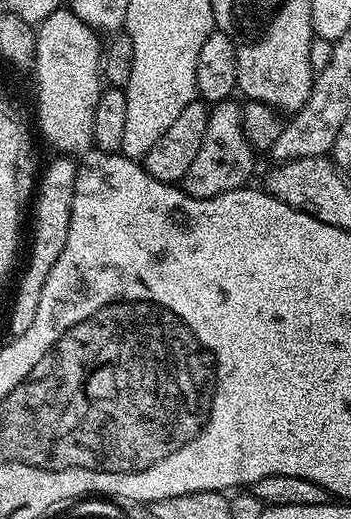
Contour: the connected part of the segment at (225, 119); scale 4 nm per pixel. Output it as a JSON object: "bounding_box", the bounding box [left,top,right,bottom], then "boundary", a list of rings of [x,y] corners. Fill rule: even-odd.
{"bounding_box":[180,99,256,199],"boundary":[[[234,99],[217,102],[209,114],[206,130],[202,132],[200,151],[196,151],[196,156],[180,182],[180,188],[189,197],[208,199],[243,188],[247,184],[246,179],[254,167],[256,150],[242,130],[242,105],[236,102]]]}

